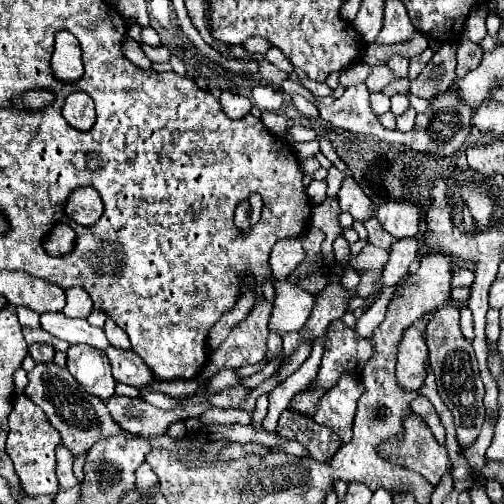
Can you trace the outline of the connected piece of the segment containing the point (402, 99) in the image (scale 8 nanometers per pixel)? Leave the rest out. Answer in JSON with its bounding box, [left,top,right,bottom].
[391,96,409,116]

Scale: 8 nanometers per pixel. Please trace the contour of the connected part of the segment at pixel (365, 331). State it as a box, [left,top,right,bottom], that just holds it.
[355,288,393,336]

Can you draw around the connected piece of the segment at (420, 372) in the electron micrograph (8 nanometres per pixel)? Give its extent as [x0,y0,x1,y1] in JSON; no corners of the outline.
[397,326,427,390]

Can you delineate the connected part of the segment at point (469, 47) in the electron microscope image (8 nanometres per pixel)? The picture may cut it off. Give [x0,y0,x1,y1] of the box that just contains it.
[457,40,483,78]

